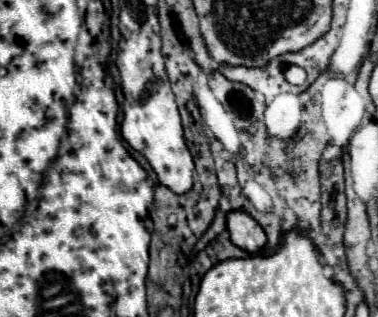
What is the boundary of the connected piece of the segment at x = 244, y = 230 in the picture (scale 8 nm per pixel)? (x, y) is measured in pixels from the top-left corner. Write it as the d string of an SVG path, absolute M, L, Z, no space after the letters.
M232 211L228 215L228 233L230 241L248 253L258 253L266 245L266 233L246 211Z

